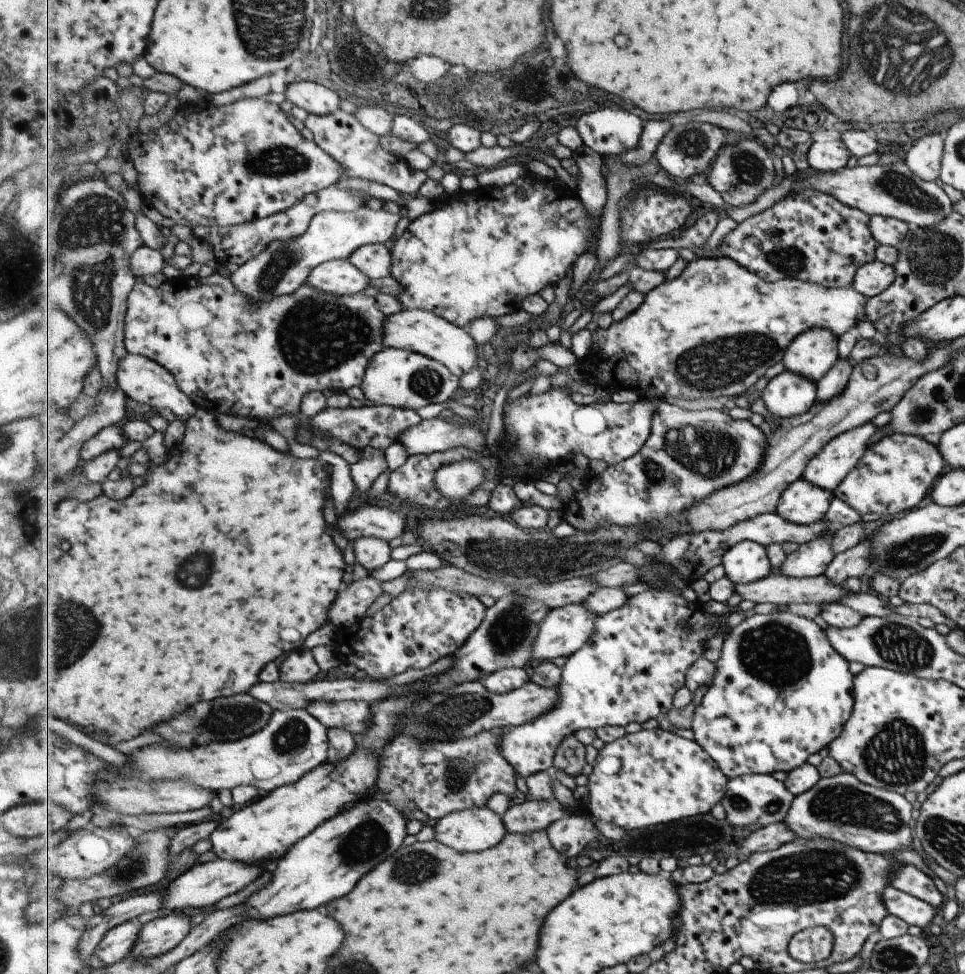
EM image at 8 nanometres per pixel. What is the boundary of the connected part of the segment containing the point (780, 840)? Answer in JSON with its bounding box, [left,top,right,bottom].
[739,822,795,855]

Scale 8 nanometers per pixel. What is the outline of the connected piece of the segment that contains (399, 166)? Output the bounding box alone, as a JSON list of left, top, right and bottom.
[303,108,427,198]

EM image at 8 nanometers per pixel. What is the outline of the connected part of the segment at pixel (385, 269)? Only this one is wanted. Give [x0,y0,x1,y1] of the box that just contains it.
[348,243,392,280]

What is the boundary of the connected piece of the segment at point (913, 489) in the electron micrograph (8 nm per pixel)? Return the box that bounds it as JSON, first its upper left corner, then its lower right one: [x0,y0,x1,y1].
[833,434,944,516]

